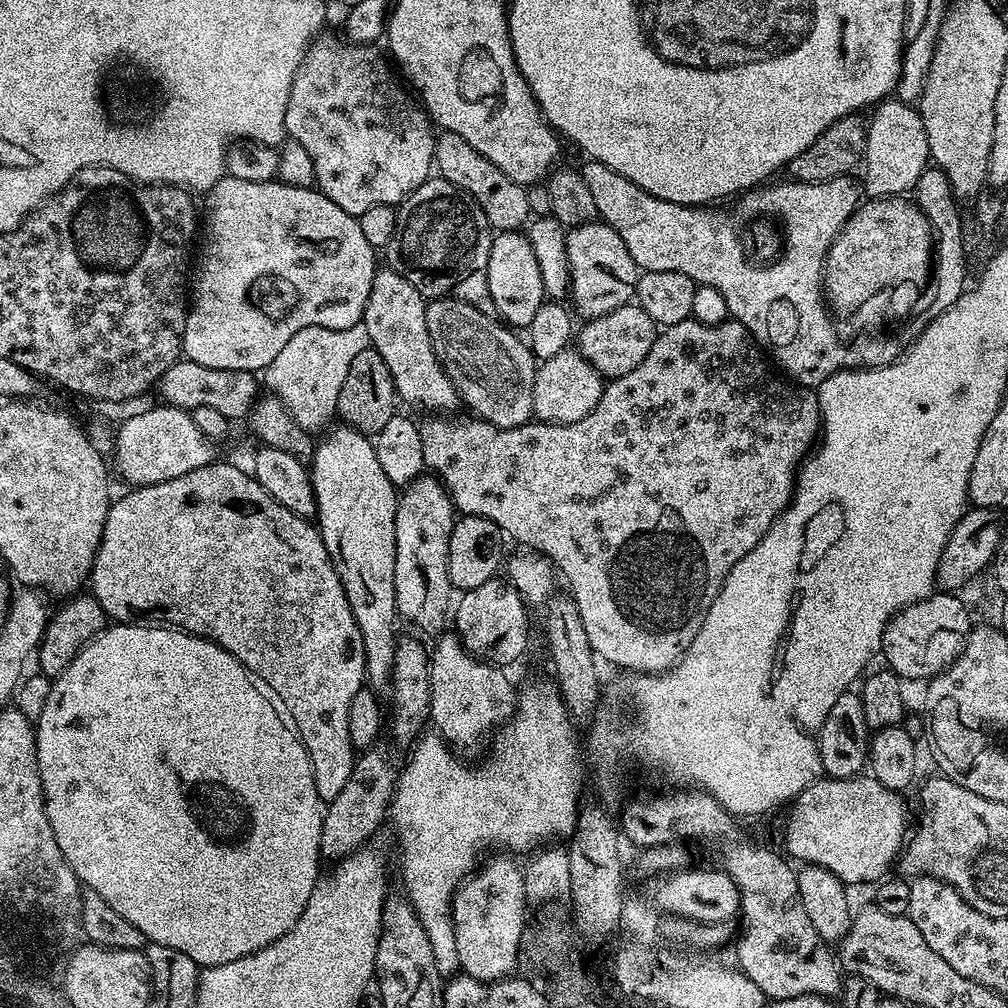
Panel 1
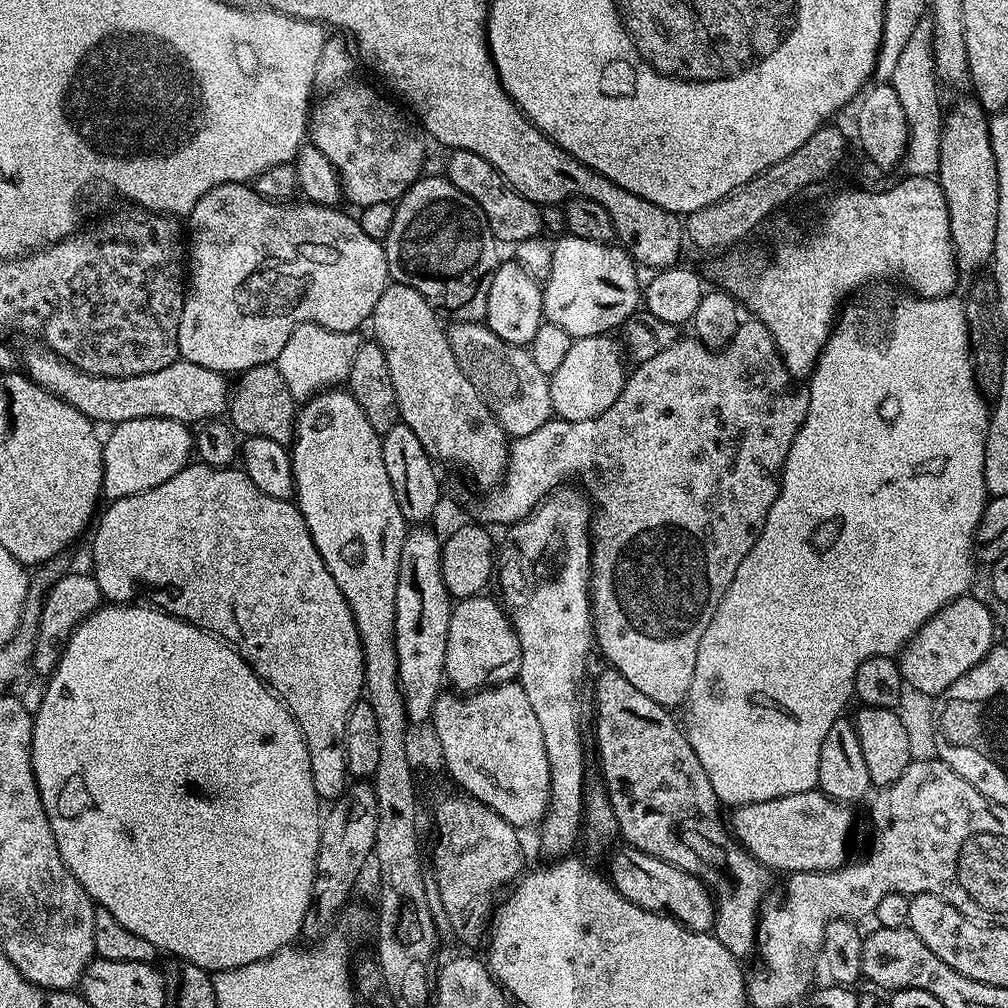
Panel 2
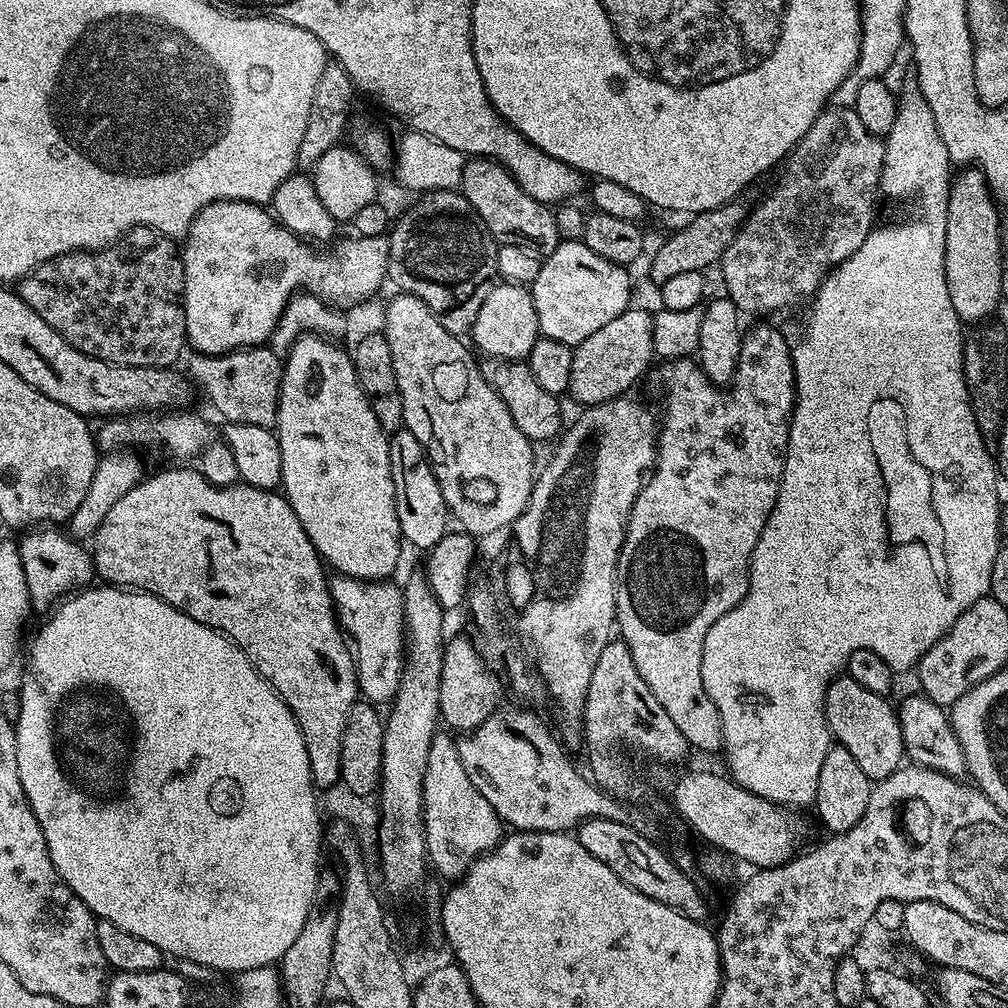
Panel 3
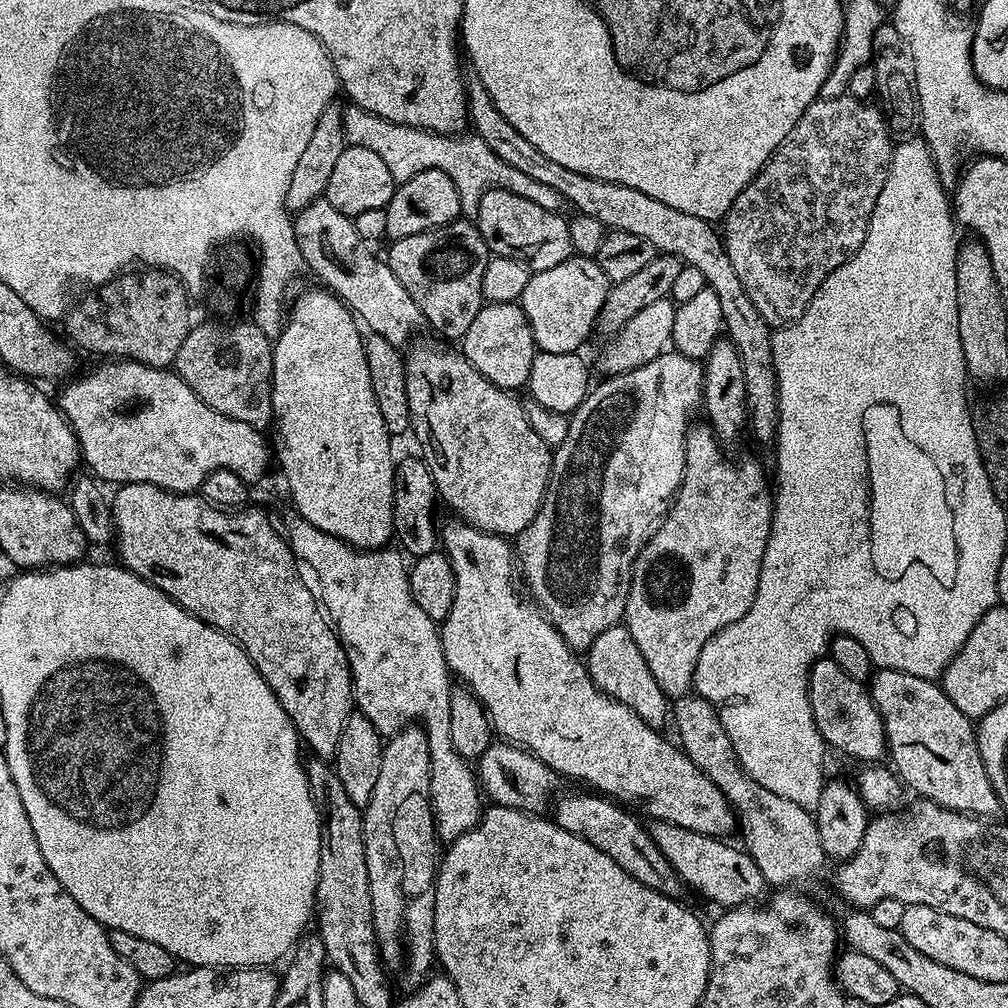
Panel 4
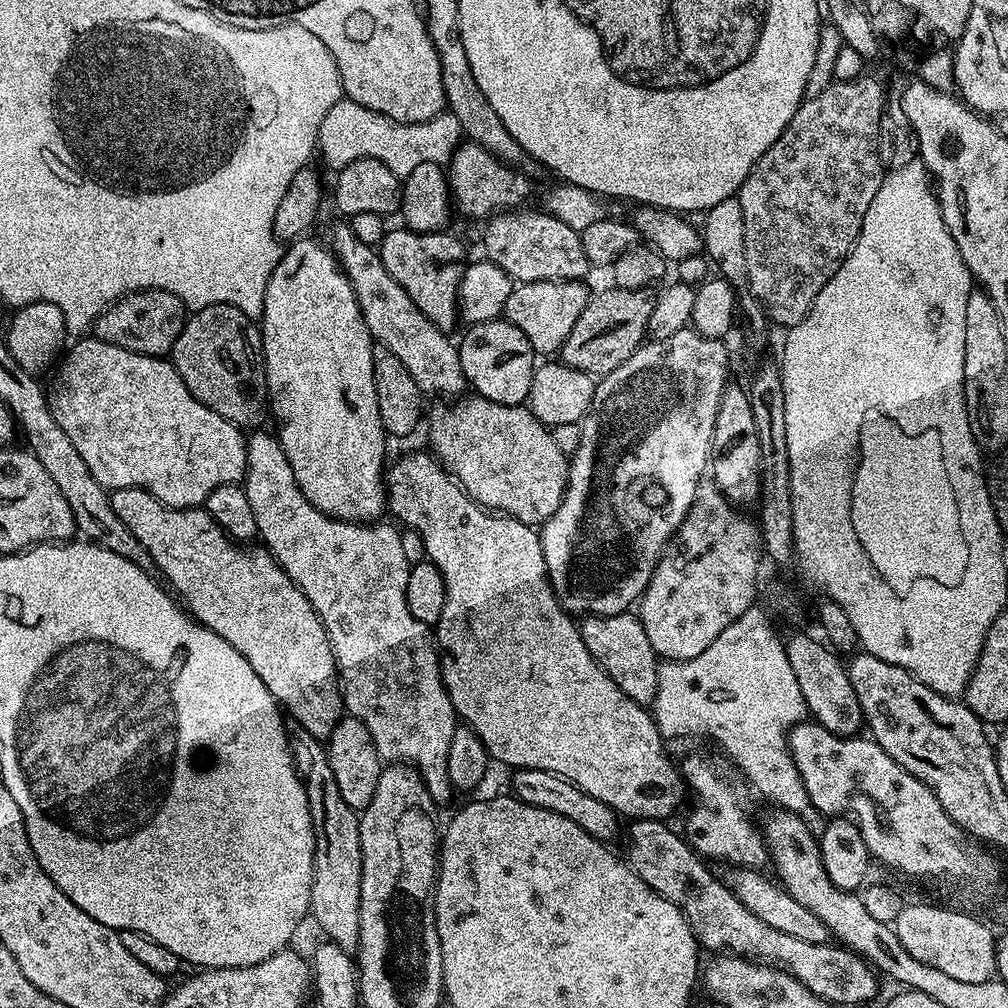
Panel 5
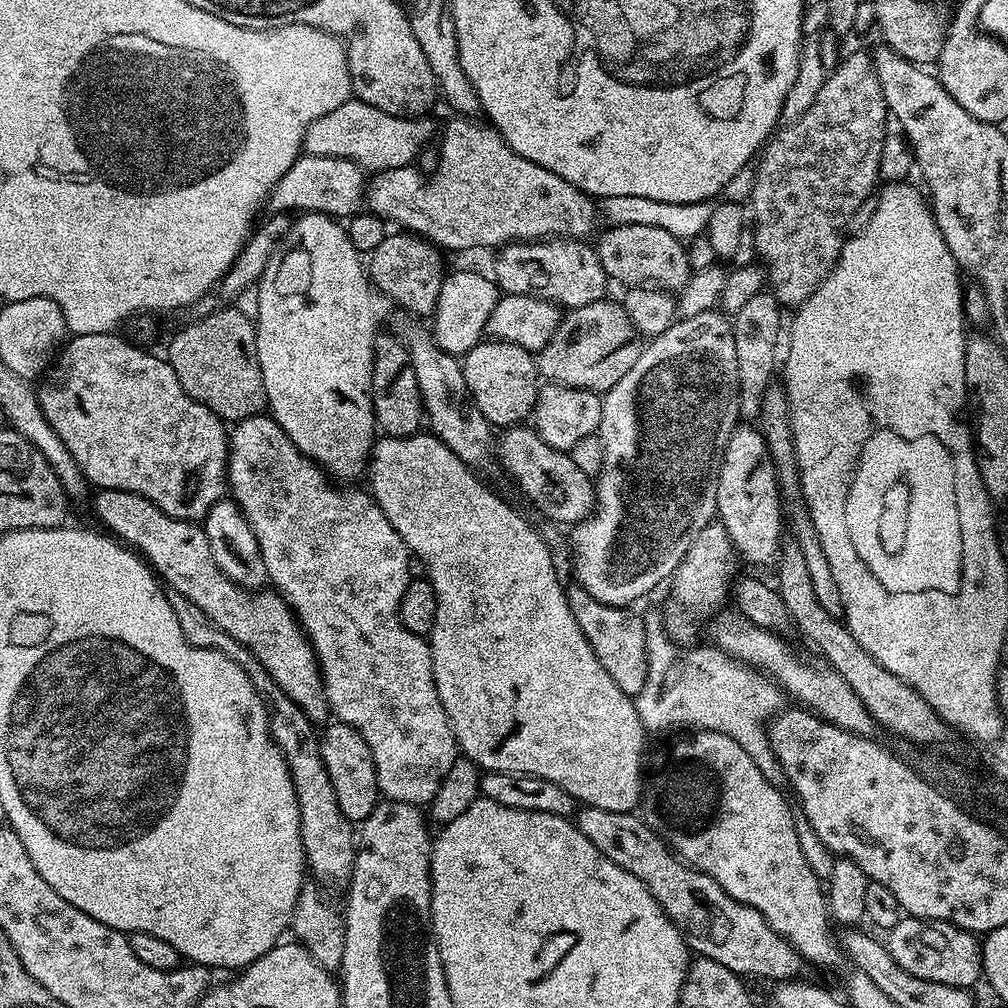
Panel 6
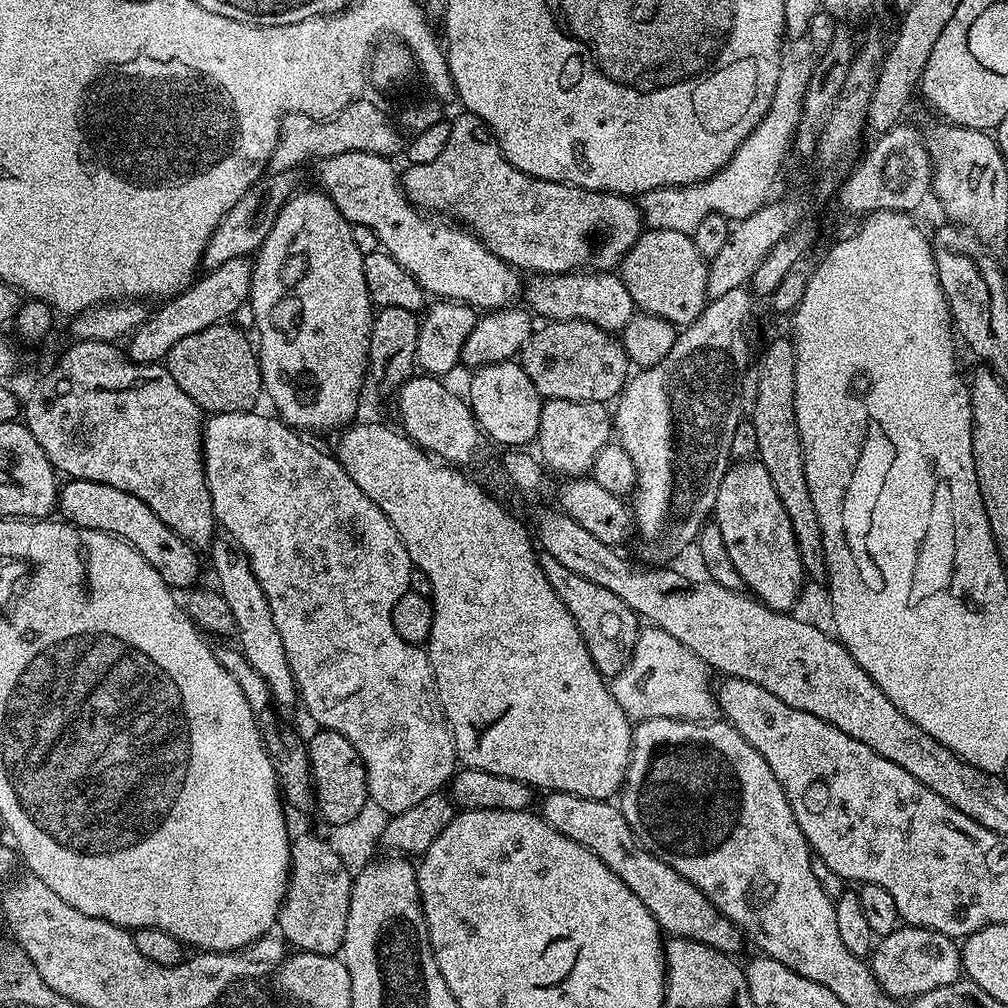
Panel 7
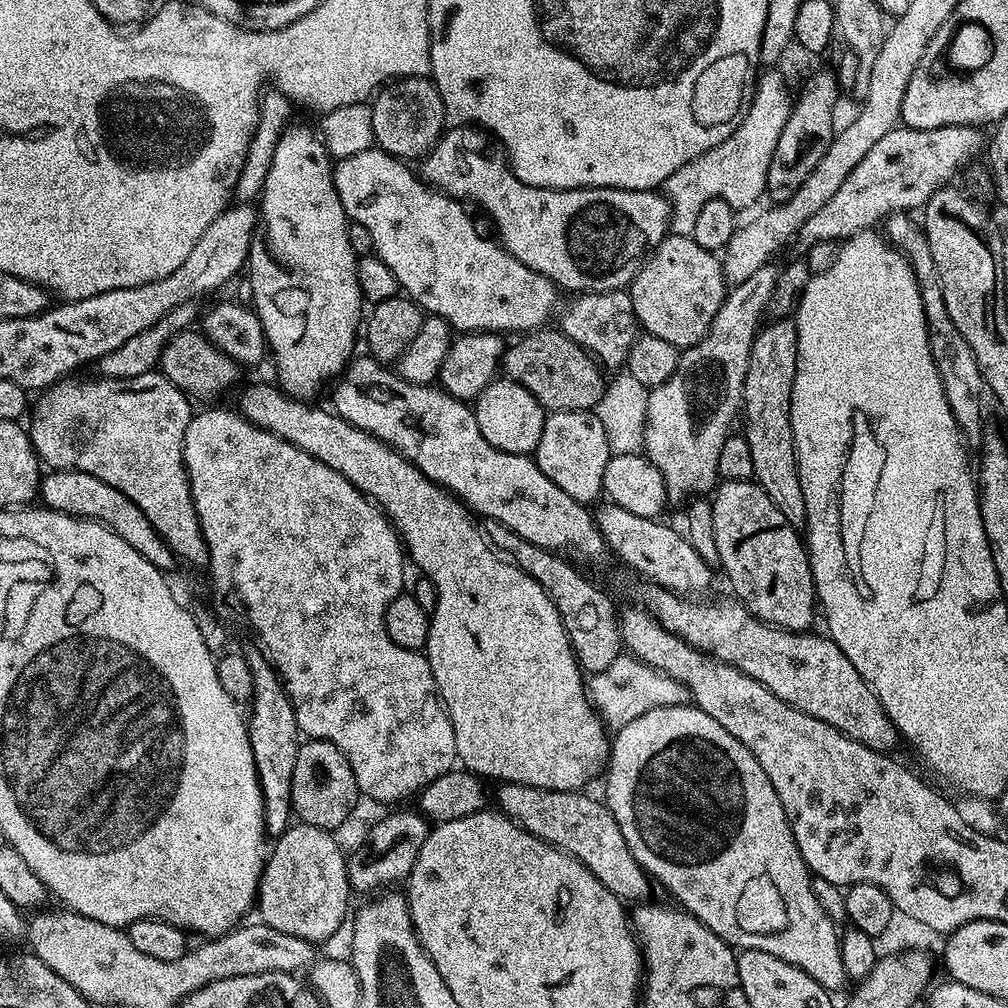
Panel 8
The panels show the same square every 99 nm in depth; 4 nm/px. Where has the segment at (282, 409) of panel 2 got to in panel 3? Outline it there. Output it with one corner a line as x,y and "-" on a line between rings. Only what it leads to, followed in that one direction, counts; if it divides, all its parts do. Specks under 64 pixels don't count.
271,347
239,348
233,352
228,352
225,356
201,356
196,354
191,358
193,360
189,362
189,373
187,372
191,383
199,391
200,388
204,391
205,398
216,407
217,414
224,419
224,422
275,429
276,415
280,405
280,376
284,372
284,365
281,357
273,354

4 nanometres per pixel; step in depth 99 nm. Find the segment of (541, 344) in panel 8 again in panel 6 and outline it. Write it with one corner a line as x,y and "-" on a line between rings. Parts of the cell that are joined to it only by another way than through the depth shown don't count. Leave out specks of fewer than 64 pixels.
605,298
581,308
565,311
558,330
554,332
554,338
550,338
550,342
546,342
544,349
536,356
536,367
539,375
549,384
562,384
603,394
630,371
634,362
638,362
641,347
641,337
634,322
630,322
630,314
624,309
623,303
616,301
615,304
611,298

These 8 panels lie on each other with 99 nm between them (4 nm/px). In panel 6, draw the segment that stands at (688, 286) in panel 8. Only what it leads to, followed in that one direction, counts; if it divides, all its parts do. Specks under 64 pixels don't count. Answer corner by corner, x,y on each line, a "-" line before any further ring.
612,226
607,230
594,247
609,281
617,280
623,286
655,286
676,294
692,277
687,247
674,234
658,230
658,226

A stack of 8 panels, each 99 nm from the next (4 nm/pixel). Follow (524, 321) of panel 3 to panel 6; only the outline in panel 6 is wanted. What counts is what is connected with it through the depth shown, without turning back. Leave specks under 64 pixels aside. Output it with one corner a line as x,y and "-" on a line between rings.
481,339
462,358
468,395
475,411
483,414
493,426
516,426
532,415
538,391
536,356
514,342

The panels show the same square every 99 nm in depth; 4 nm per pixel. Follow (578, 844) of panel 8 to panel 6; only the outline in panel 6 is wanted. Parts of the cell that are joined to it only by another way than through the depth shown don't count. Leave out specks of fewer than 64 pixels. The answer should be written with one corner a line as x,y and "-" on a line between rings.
584,806
575,813
574,823
610,862
643,882
697,957
718,962
738,977
757,976
771,982
795,981
806,968
794,946
779,936
758,910
730,898
714,878
685,864
639,815

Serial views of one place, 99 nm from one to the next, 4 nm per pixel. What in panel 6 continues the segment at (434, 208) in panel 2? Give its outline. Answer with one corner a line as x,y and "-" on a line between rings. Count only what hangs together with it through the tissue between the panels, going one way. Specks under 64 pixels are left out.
415,235
389,236
380,243
367,257
366,271
368,279
381,297
389,296
400,308
413,312
416,316
431,317
436,311
438,294
442,290
442,282
446,275
441,249
435,244

